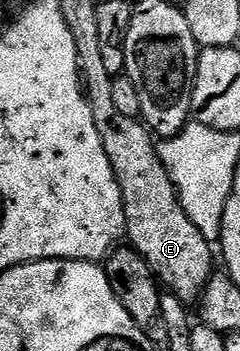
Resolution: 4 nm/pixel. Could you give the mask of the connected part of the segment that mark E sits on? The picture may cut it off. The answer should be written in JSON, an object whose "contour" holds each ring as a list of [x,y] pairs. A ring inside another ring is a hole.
{"contour":[[[125,121],[113,130],[102,131],[99,128],[98,135],[105,146],[115,179],[122,189],[128,244],[144,257],[164,288],[167,286],[185,305],[196,304],[215,273],[213,255],[209,252],[212,250],[184,213],[178,192],[156,152],[152,134],[138,122]],[[118,155],[144,156],[137,163],[123,163]]]}

